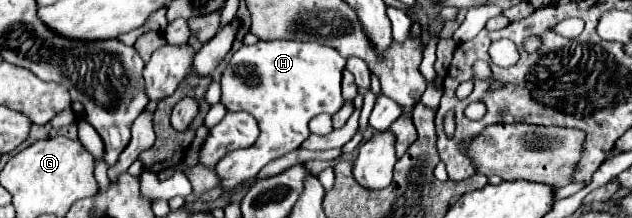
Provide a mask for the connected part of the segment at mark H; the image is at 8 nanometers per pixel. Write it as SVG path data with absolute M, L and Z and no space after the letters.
M259 40L253 46L241 46L221 76L221 104L227 112L249 112L258 122L260 134L248 148L233 150L215 166L221 192L243 184L275 158L297 150L309 138L309 120L321 112L335 114L343 106L341 72L345 58L339 50L319 42Z

